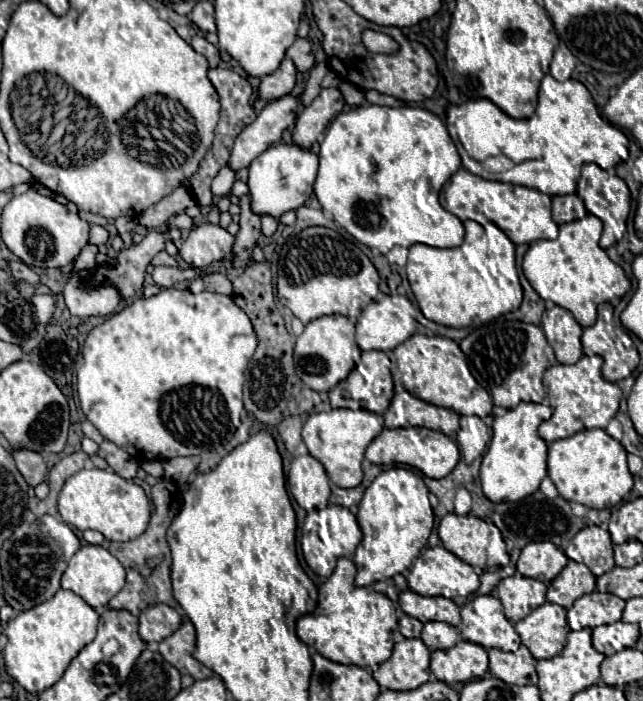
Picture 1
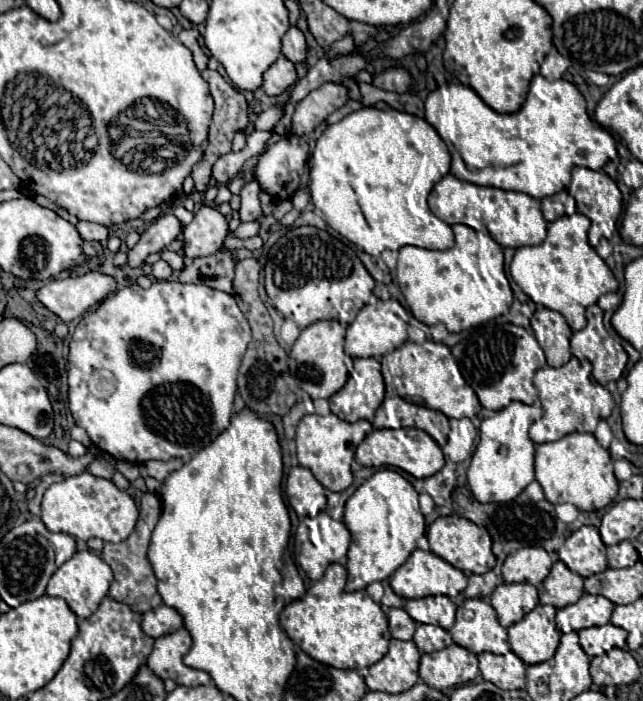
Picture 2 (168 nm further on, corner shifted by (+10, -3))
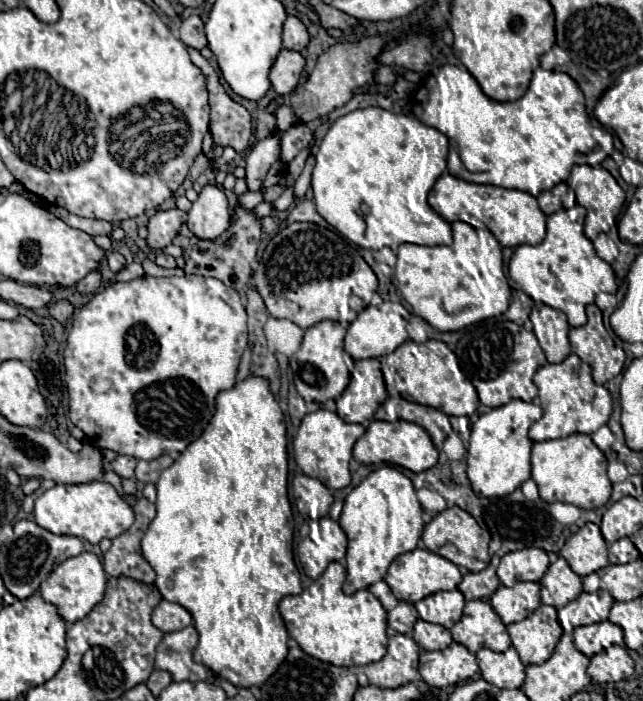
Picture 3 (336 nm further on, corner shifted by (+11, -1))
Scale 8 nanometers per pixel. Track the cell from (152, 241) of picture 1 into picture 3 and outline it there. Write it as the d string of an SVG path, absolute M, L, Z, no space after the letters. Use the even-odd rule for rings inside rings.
M172 208L156 212L148 222L148 246L152 250L162 250L164 246L172 244L174 236L178 234L180 226L186 222L186 212Z

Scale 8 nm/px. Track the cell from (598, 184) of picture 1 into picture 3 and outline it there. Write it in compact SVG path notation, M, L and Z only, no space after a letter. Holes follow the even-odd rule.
M574 166L572 174L568 178L568 186L576 192L576 202L586 208L586 218L584 220L584 234L590 240L596 240L600 233L607 233L616 224L618 216L624 206L625 193L614 180L614 176L604 170L602 166Z

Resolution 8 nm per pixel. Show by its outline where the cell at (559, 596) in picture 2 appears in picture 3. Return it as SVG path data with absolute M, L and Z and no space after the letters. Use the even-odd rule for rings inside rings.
M558 558L548 566L546 574L540 580L540 586L542 586L542 592L540 592L542 602L554 608L566 606L582 592L580 576L572 572L572 568L564 558Z

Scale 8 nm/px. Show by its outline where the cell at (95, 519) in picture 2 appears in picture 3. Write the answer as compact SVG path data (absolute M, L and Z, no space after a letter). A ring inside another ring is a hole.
M106 482L90 484L58 484L36 498L34 520L52 534L68 534L98 544L102 538L116 538L134 522L132 508Z

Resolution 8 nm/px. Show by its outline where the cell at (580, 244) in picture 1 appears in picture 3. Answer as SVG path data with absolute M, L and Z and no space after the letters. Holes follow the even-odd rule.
M574 206L570 210L560 210L548 216L546 220L546 238L538 246L522 244L514 250L508 274L510 278L534 300L556 310L562 310L568 316L570 326L584 326L586 322L586 304L594 302L598 292L616 292L616 276L608 262L604 262L592 242L584 236L584 216L586 210L582 206Z

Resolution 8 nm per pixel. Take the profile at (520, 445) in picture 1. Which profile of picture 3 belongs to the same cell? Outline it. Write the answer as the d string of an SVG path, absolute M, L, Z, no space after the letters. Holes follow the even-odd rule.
M510 400L504 406L492 408L490 412L482 414L478 422L472 426L470 446L466 454L468 462L468 478L472 484L472 490L478 496L496 498L496 496L508 496L524 480L530 478L530 448L532 440L528 438L528 428L540 420L542 408L524 402L524 400Z

